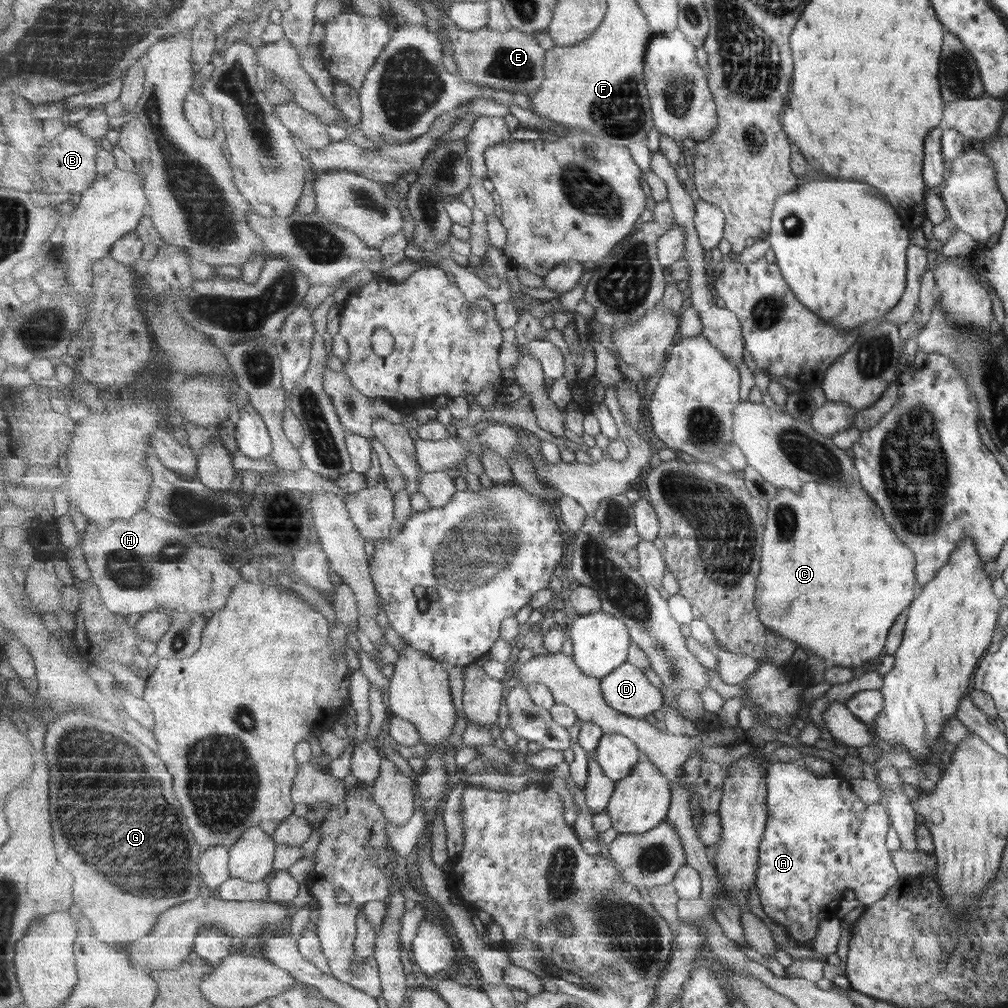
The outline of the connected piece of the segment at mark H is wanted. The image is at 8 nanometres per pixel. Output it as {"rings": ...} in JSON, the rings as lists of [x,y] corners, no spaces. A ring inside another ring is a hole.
{"rings":[[[143,510],[141,514],[129,520],[117,518],[107,528],[88,525],[81,548],[92,574],[91,580],[98,587],[103,602],[111,612],[119,615],[144,615],[159,610],[216,613],[225,608],[233,587],[245,582],[241,572],[231,568],[223,560],[221,552],[205,545],[200,546],[195,541],[195,535],[168,520],[153,516],[147,510]]]}

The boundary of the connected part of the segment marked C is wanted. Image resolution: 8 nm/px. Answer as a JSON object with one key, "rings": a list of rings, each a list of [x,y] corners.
{"rings":[[[853,481],[849,486],[846,484],[843,488],[832,486],[832,484],[809,482],[802,485],[800,492],[791,492],[787,488],[777,488],[775,496],[768,500],[768,503],[769,524],[767,524],[767,532],[765,532],[765,544],[763,544],[763,564],[761,564],[763,568],[761,568],[761,576],[759,576],[759,584],[757,584],[757,588],[761,588],[761,592],[756,592],[755,604],[761,622],[774,634],[792,640],[797,647],[825,658],[830,664],[841,668],[849,669],[852,666],[861,666],[863,662],[881,654],[881,648],[884,647],[889,627],[897,615],[909,606],[921,588],[914,577],[913,553],[897,538],[893,538],[893,532],[885,524],[881,512],[877,512],[877,506],[873,504],[873,500],[869,500],[865,496],[865,492],[861,490],[857,482]]]}

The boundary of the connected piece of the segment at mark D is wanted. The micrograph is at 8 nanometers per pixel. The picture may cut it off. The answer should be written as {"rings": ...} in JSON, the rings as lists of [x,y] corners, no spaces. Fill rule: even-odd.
{"rings":[[[629,662],[602,679],[602,691],[611,708],[633,718],[651,717],[663,708],[662,690],[649,682],[642,668]]]}

